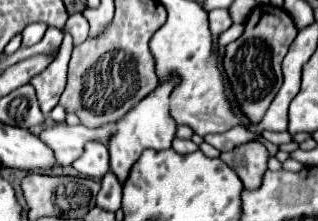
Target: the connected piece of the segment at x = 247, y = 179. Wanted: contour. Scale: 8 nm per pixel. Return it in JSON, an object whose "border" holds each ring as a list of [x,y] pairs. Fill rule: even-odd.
{"border":[[[251,140],[235,148],[233,152],[223,152],[221,160],[237,172],[247,190],[253,190],[263,182],[263,174],[267,172],[269,162],[269,150],[261,142]]]}

